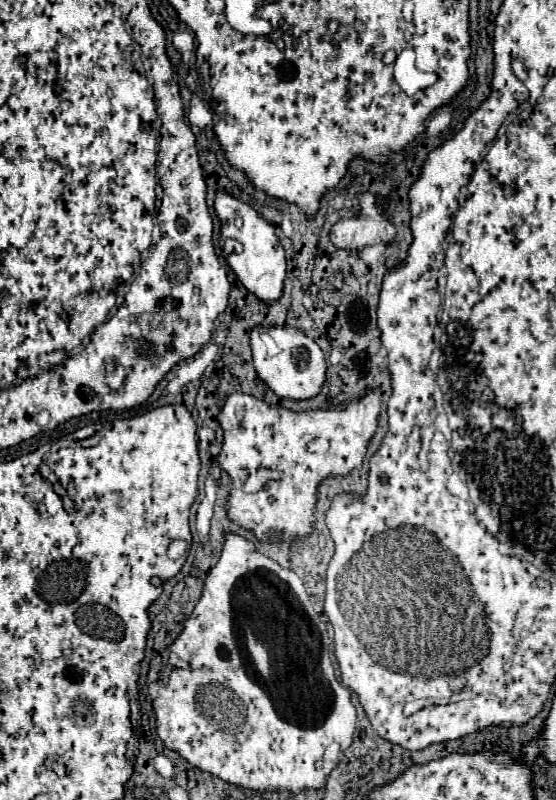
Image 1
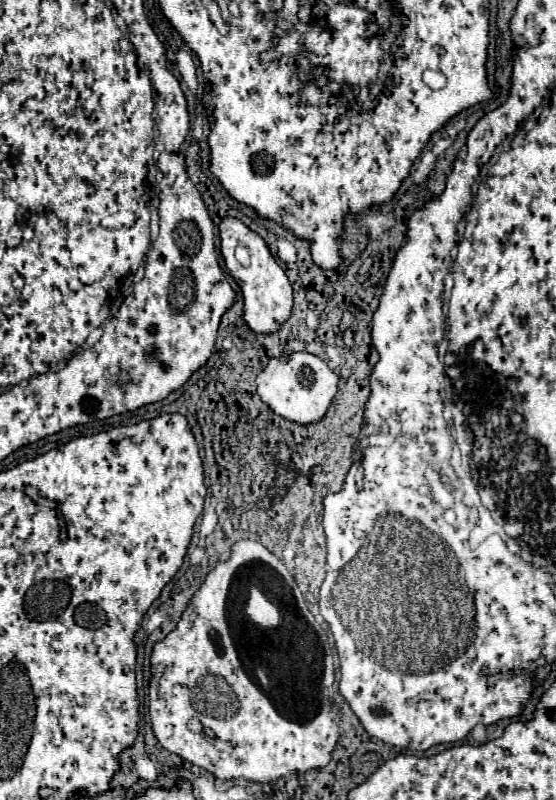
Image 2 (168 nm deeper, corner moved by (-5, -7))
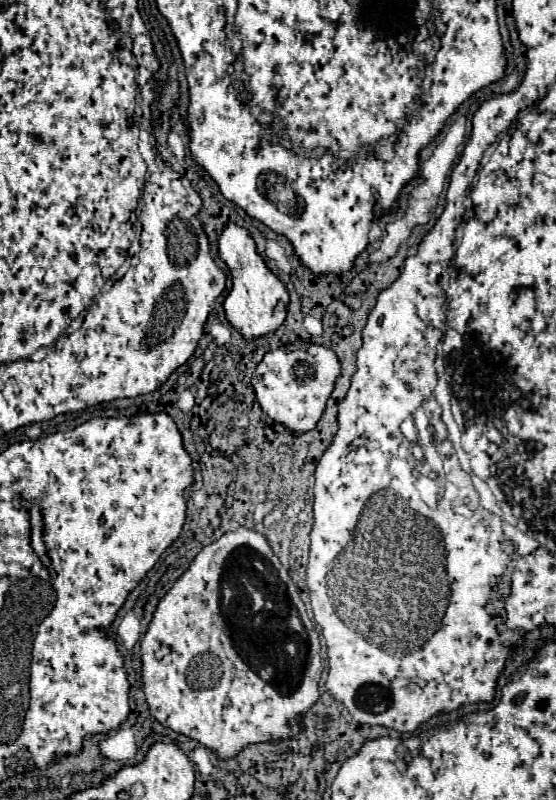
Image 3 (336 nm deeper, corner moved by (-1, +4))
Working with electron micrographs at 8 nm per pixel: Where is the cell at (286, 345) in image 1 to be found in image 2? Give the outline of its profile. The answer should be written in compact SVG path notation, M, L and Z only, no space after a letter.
M300 351L282 357L270 357L268 365L256 377L256 385L262 401L276 415L306 425L324 417L328 405L332 403L332 397L336 395L338 375L332 369L328 369L328 365L320 357Z

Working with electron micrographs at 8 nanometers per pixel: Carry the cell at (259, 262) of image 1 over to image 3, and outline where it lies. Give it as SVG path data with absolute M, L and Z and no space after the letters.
M226 224L218 240L218 258L232 274L232 290L224 300L224 312L228 322L242 334L242 338L254 340L280 328L290 302L288 292L280 278L268 270L264 258L256 252L256 242L250 238L250 234L236 224Z

